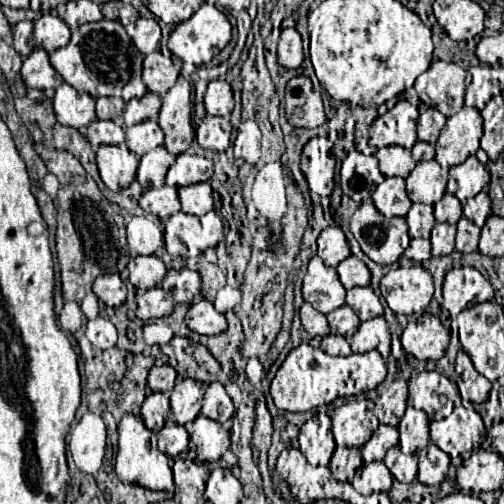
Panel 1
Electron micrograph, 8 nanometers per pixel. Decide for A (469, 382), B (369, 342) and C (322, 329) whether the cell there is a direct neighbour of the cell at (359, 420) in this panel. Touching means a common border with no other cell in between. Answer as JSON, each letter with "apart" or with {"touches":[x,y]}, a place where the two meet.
{"A":"apart","B":"apart","C":"apart"}

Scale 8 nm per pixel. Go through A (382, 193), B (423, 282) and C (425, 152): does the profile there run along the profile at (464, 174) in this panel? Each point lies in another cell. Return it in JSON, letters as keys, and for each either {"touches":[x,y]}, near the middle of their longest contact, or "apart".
{"A":"apart","B":"apart","C":"apart"}

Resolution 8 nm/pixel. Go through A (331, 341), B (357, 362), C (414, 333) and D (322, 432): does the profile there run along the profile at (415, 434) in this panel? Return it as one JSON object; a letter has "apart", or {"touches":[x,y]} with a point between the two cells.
{"A":"apart","B":"apart","C":"apart","D":"apart"}

